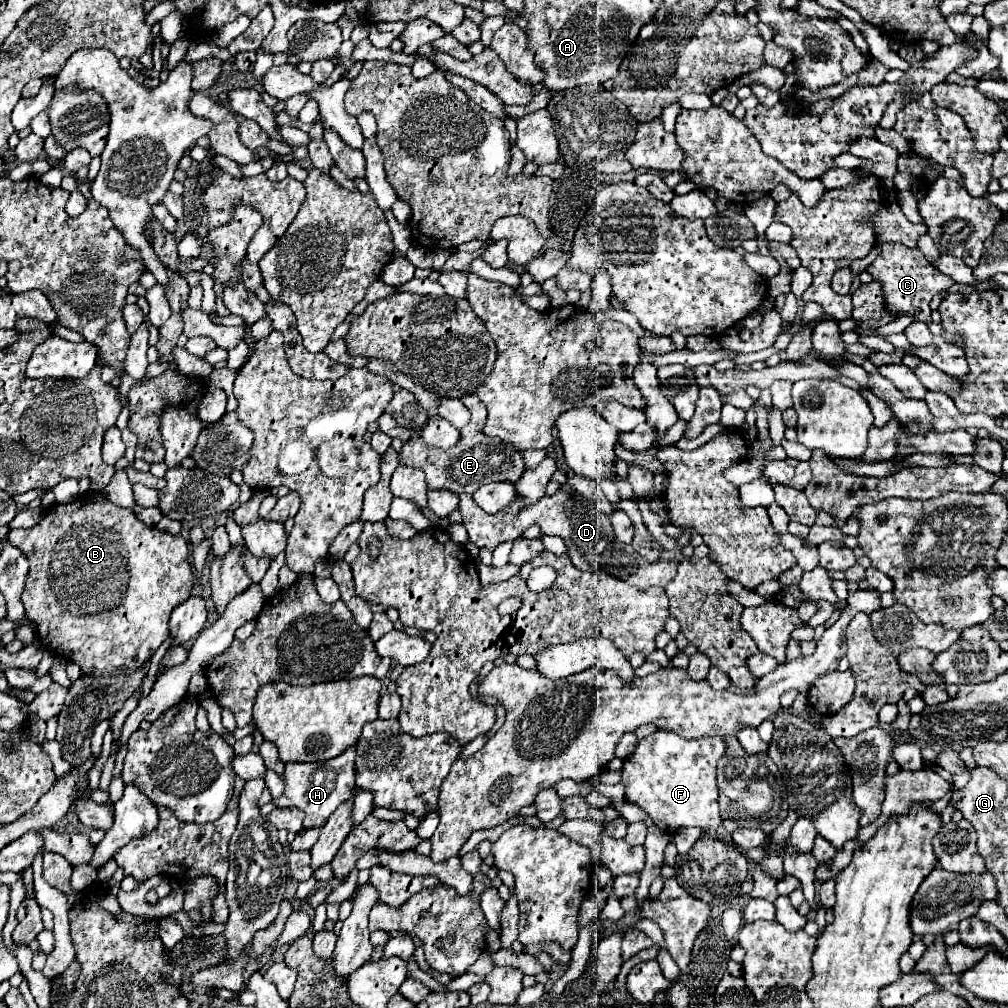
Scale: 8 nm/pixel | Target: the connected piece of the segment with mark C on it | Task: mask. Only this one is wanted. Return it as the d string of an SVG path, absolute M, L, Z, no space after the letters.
M898 242L882 244L880 254L876 256L876 260L866 270L872 274L872 278L876 282L882 284L884 296L886 296L886 308L890 312L910 314L910 316L914 316L914 320L920 320L920 322L930 322L930 312L932 312L930 300L932 300L932 296L954 284L954 280L950 280L950 276L938 272L924 258L924 254L918 248L910 250L910 248L906 248L904 244L898 244Z

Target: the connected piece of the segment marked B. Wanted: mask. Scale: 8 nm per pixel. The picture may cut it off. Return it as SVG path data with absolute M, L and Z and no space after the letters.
M90 492L90 494L82 494L80 498L76 498L70 504L58 504L58 508L52 508L34 528L30 530L10 530L8 540L12 546L20 548L28 562L30 562L30 570L26 576L26 586L22 592L22 604L26 608L26 616L30 622L36 624L38 634L42 644L54 652L56 656L62 656L70 662L76 662L82 672L86 676L114 676L118 672L134 672L138 668L142 668L150 656L160 648L160 644L168 638L168 620L170 620L170 612L182 604L184 600L190 598L194 580L192 580L192 566L190 566L190 548L188 542L182 536L172 536L168 532L162 532L158 528L148 528L146 524L142 524L136 514L130 508L120 508L116 504L112 504L102 492Z

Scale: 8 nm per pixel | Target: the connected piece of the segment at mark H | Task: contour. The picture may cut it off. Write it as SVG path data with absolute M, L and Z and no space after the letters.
M348 748L338 758L332 758L328 762L288 762L282 774L284 780L284 792L280 798L274 800L278 808L298 808L304 816L304 828L322 828L330 814L338 808L338 804L352 798L354 792L354 758L356 748Z

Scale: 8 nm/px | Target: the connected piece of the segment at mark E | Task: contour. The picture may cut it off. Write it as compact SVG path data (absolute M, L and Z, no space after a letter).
M476 394L462 396L460 400L470 410L472 418L460 430L458 444L448 448L448 450L436 450L436 448L430 448L420 436L416 436L404 444L402 454L400 454L400 462L404 466L424 470L428 488L436 488L436 490L444 488L444 490L452 490L456 494L460 494L460 492L472 494L482 484L490 484L490 482L512 482L512 484L516 484L518 478L522 476L522 472L526 470L522 452L518 452L512 444L506 444L498 438L488 438L482 432L482 428L486 424L486 408Z

